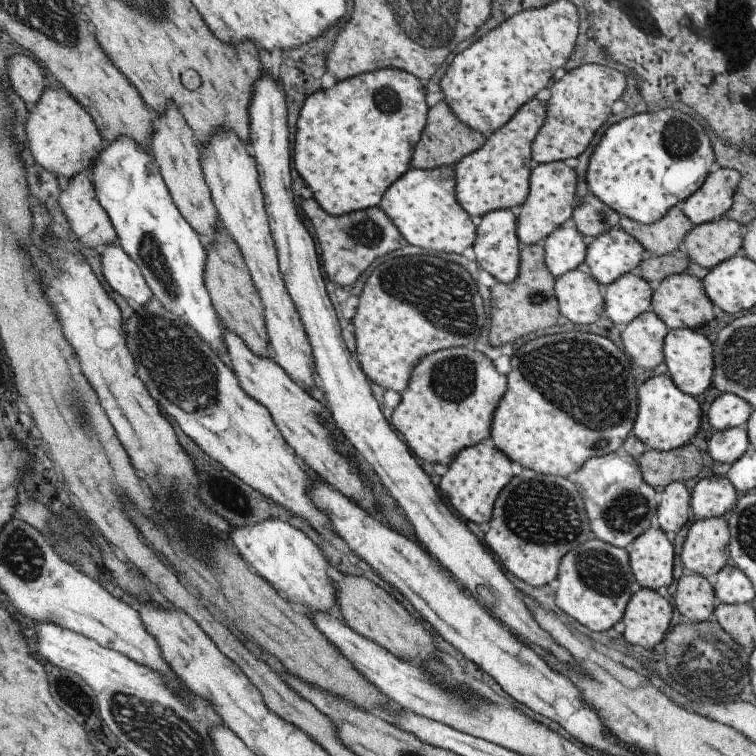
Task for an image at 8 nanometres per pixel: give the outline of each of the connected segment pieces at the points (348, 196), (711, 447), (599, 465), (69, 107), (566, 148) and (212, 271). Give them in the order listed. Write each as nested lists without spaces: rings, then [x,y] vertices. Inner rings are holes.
[[[387,68],[338,81],[333,88],[322,88],[306,98],[297,120],[292,154],[298,174],[328,214],[340,216],[379,207],[384,190],[411,168],[414,147],[427,121],[424,85],[406,70]]]
[[[732,427],[711,433],[707,440],[707,451],[714,460],[732,464],[748,450],[749,444],[748,432],[742,428]]]
[[[626,451],[586,460],[574,476],[574,486],[584,500],[592,534],[612,546],[628,549],[631,542],[648,530],[658,512],[660,494],[644,482],[639,462]]]
[[[57,84],[42,92],[34,110],[28,114],[24,130],[34,160],[56,177],[62,174],[71,179],[76,174],[89,173],[94,158],[106,145],[94,119],[64,87]]]
[[[596,63],[585,64],[574,68],[566,74],[561,74],[559,79],[550,85],[551,96],[546,107],[546,122],[540,128],[538,136],[532,142],[532,158],[536,164],[552,163],[554,161],[567,161],[578,158],[588,148],[596,132],[604,126],[610,118],[614,103],[628,90],[628,80],[621,67],[608,67]]]
[[[219,221],[216,224],[216,240],[209,247],[205,243],[208,262],[204,270],[204,282],[210,294],[214,310],[216,310],[221,322],[226,329],[236,332],[242,342],[250,348],[252,354],[260,358],[272,358],[270,340],[266,332],[264,322],[264,306],[254,284],[244,257],[238,245],[230,238],[223,224]]]

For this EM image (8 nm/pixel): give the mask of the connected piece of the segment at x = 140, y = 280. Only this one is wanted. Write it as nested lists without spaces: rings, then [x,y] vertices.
[[[118,242],[101,248],[100,253],[106,282],[120,296],[146,306],[154,296],[136,262],[122,250]]]

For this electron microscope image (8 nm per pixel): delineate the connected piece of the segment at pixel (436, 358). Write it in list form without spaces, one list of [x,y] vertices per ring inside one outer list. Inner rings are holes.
[[[448,348],[425,356],[412,370],[410,384],[401,393],[401,401],[392,414],[392,426],[406,438],[412,452],[430,464],[452,464],[456,455],[464,448],[476,446],[490,439],[490,426],[496,406],[506,394],[506,376],[498,374],[494,364],[476,350],[470,348]]]

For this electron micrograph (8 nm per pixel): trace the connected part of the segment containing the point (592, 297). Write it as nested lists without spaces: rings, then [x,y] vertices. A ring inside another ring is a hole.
[[[570,270],[555,277],[554,292],[562,318],[574,324],[592,324],[605,314],[600,284],[588,272]]]

